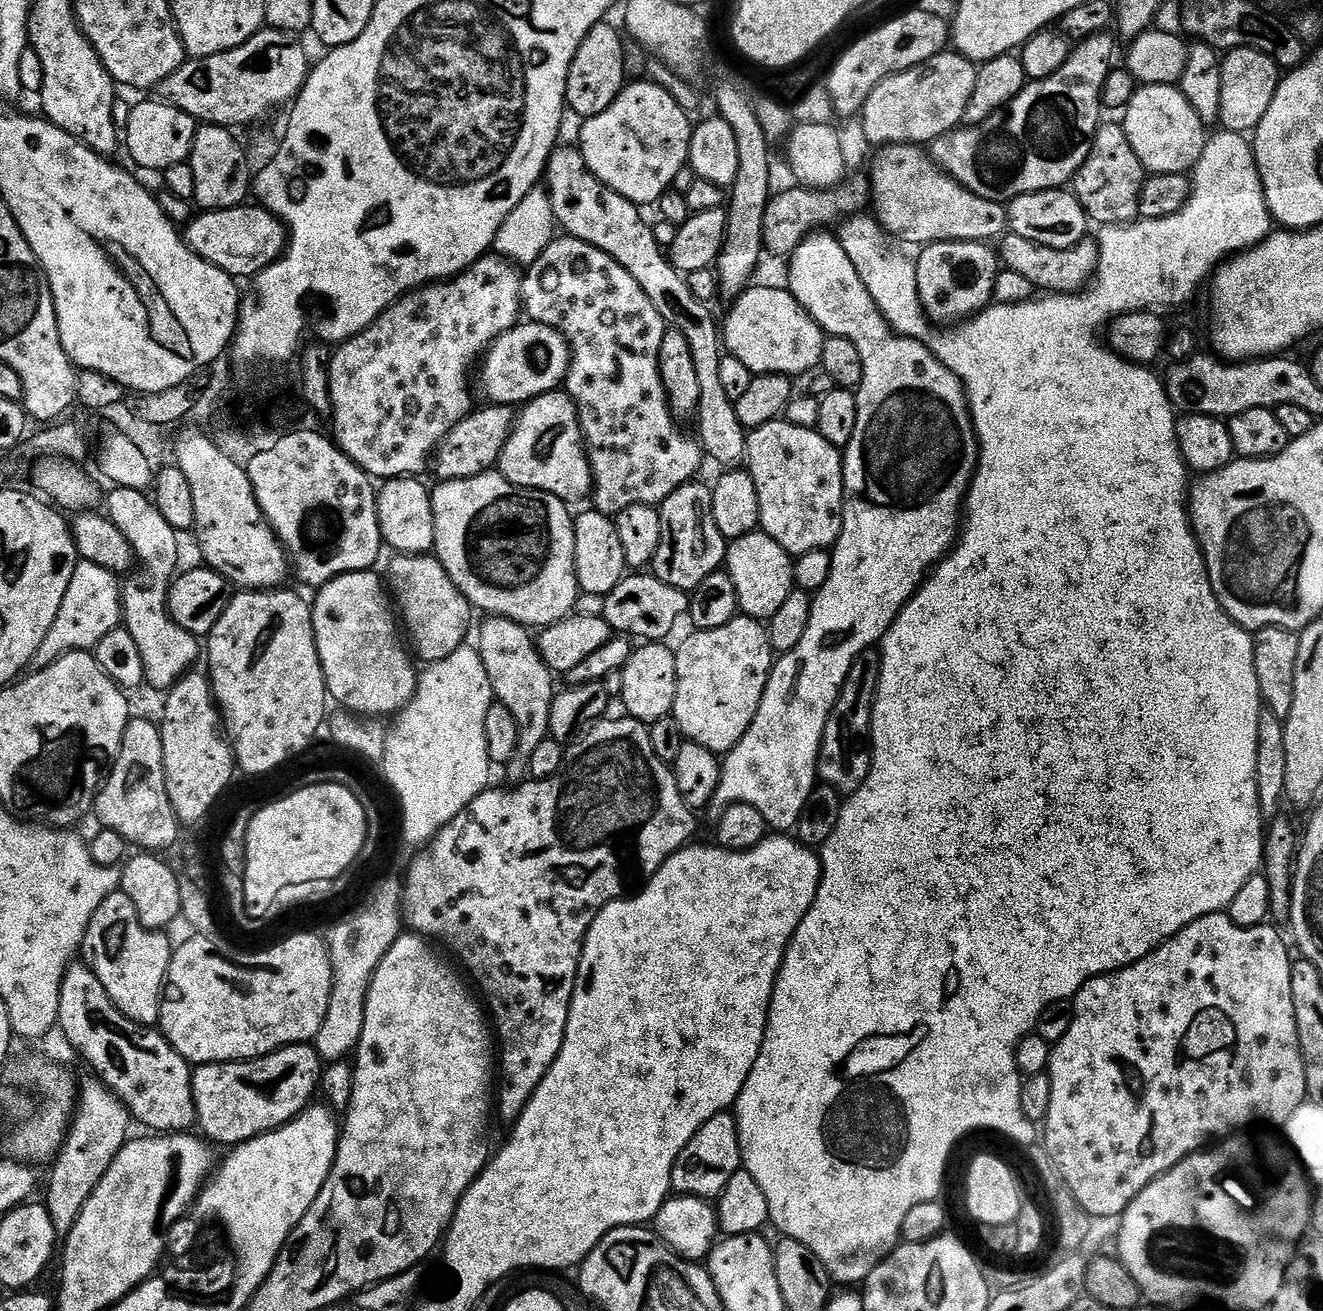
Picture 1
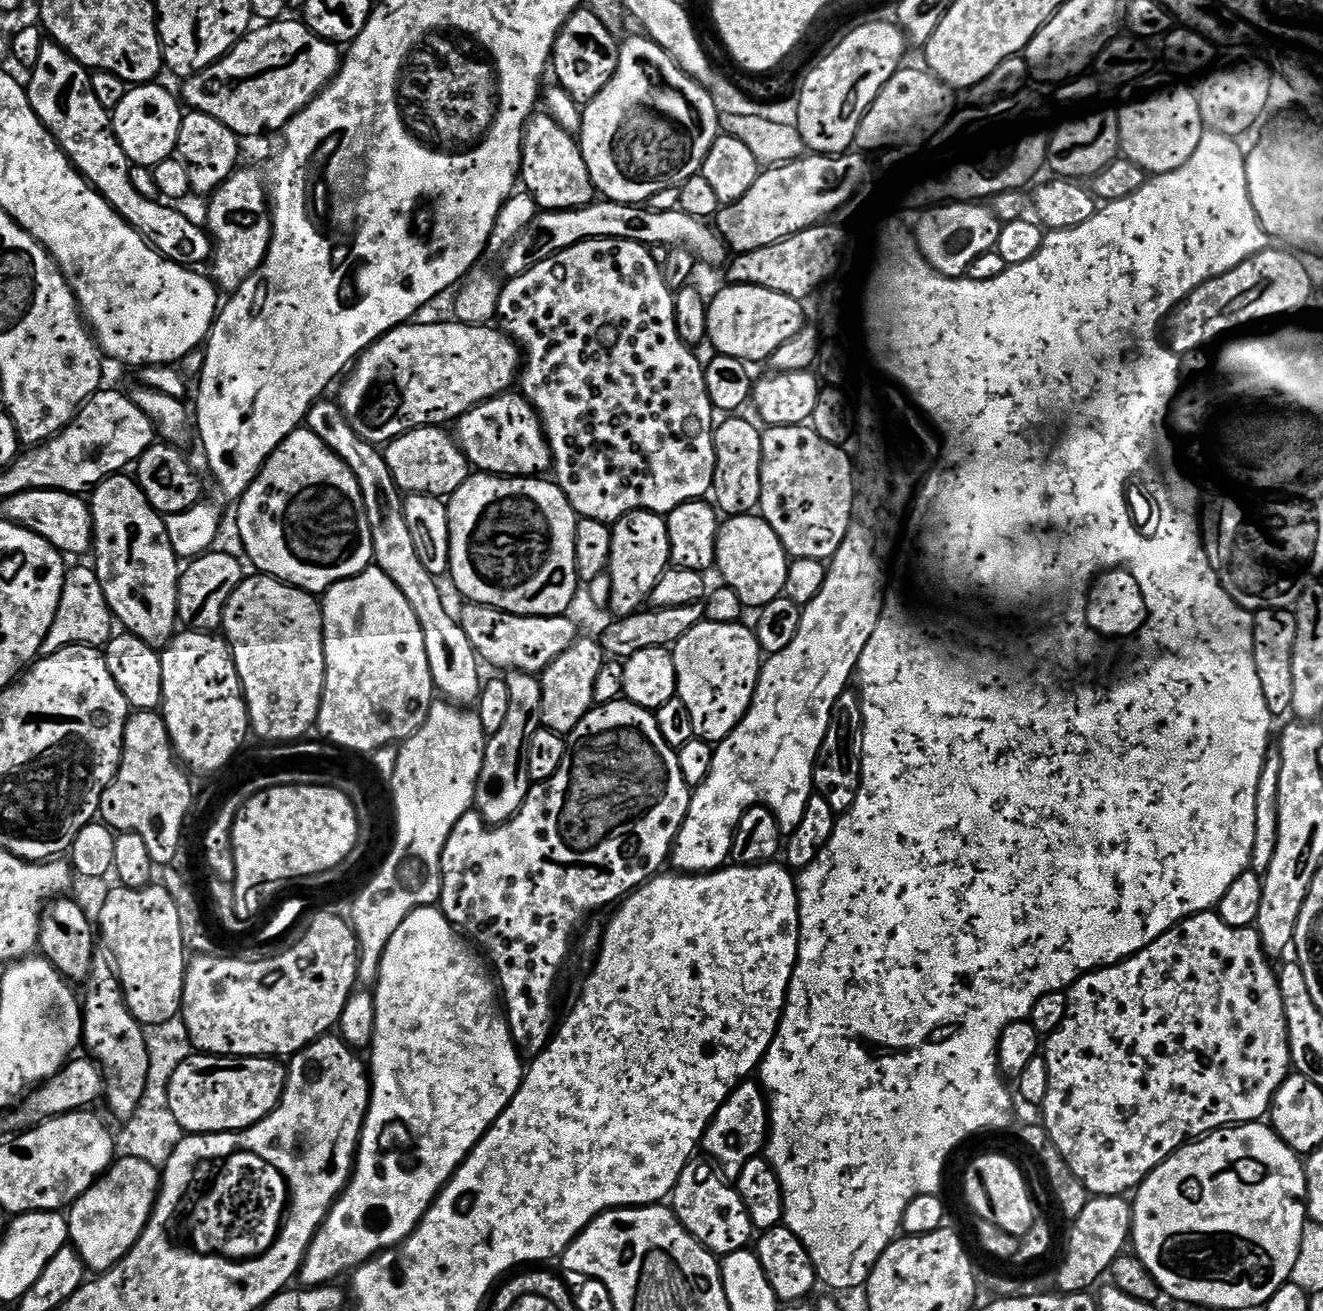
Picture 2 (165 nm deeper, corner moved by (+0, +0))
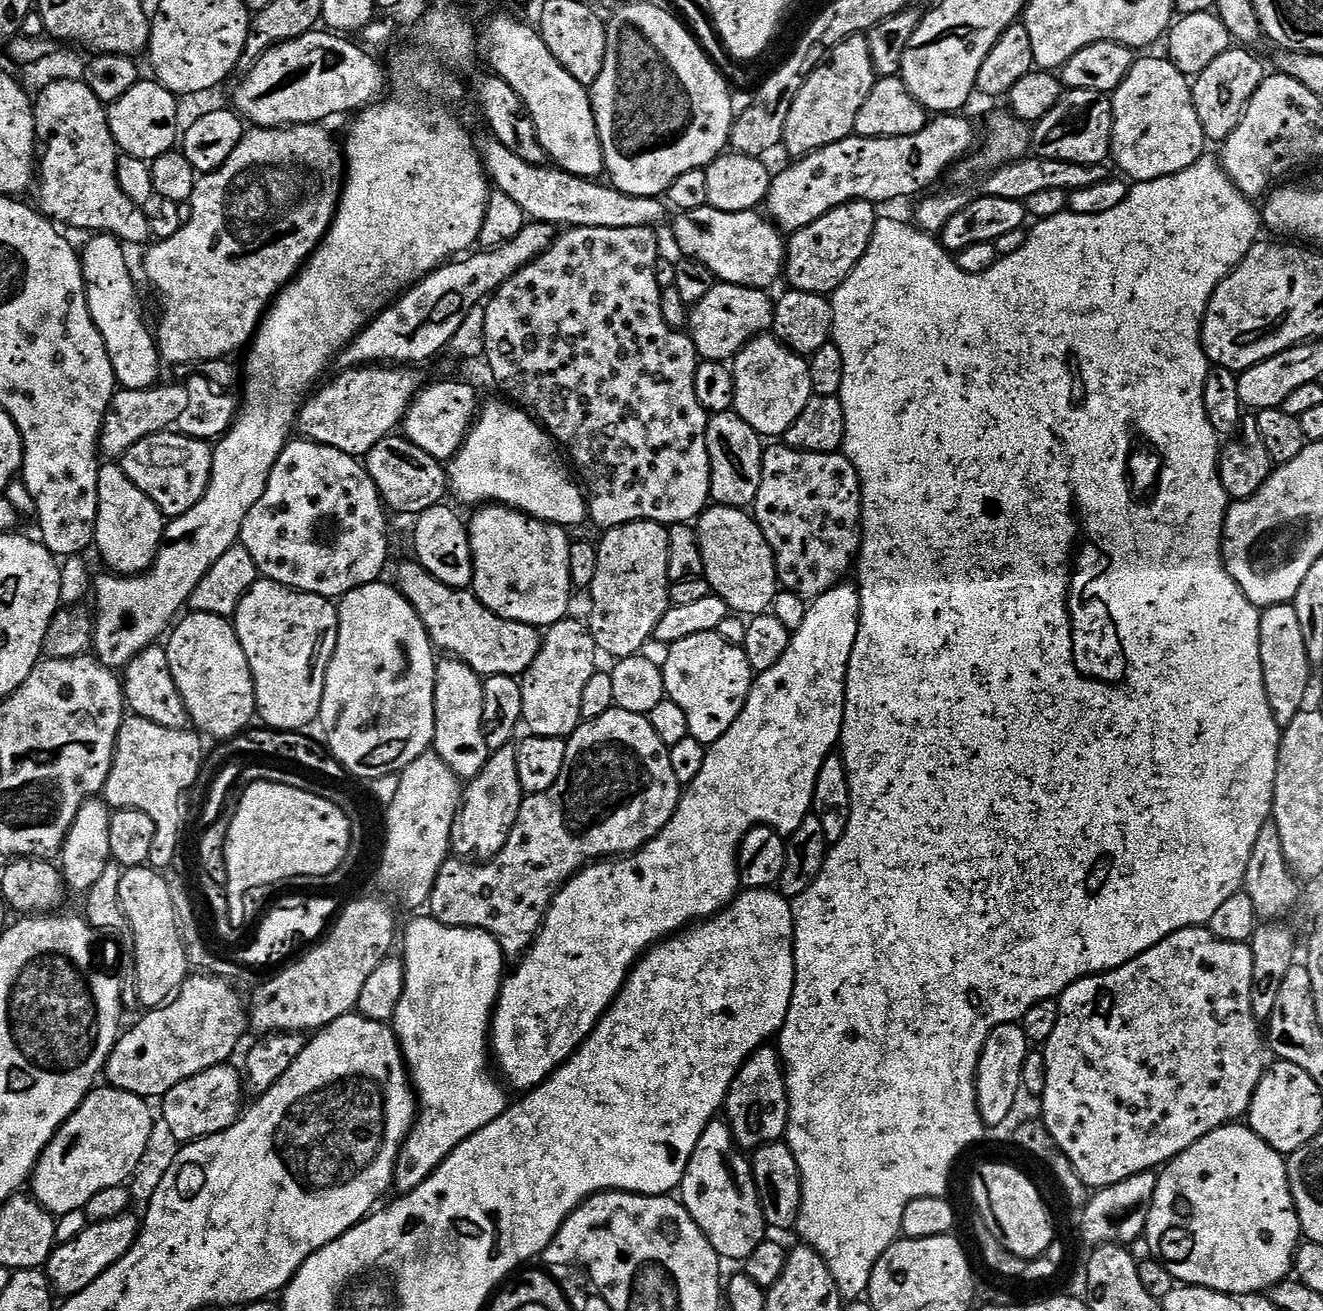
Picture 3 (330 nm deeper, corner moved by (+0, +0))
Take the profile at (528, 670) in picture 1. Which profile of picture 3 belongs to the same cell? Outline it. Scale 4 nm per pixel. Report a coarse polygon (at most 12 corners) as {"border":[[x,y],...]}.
{"border":[[515,747],[491,753],[467,781],[451,851],[496,857],[525,795]]}

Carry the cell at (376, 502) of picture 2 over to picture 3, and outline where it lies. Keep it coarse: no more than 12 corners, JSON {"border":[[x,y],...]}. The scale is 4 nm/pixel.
{"border":[[444,658],[434,682],[434,752],[457,780],[482,774],[484,681]]}

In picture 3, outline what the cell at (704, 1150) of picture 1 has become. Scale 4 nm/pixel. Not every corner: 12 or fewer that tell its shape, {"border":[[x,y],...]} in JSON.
{"border":[[780,1053],[738,1070],[722,1112],[741,1150],[785,1139]]}

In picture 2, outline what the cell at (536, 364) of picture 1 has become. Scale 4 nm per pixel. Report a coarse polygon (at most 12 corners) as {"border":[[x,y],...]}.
{"border":[[399,324],[338,403],[366,442],[503,396],[522,349],[496,326]]}

